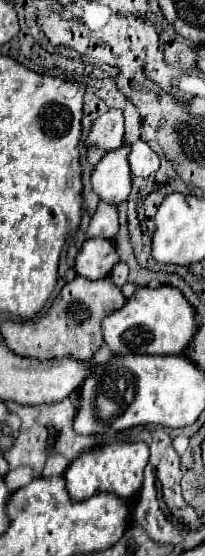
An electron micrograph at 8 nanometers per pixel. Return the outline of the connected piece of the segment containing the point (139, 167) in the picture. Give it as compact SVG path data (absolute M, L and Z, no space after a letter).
M138 140L130 146L128 162L130 162L130 170L134 176L146 178L148 174L154 174L158 170L160 160L158 160L158 154L146 142Z

